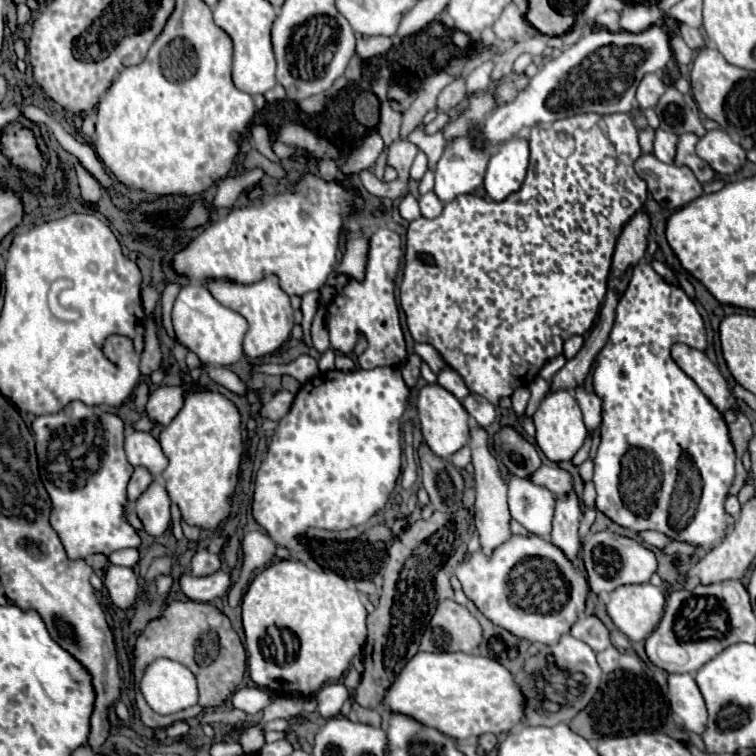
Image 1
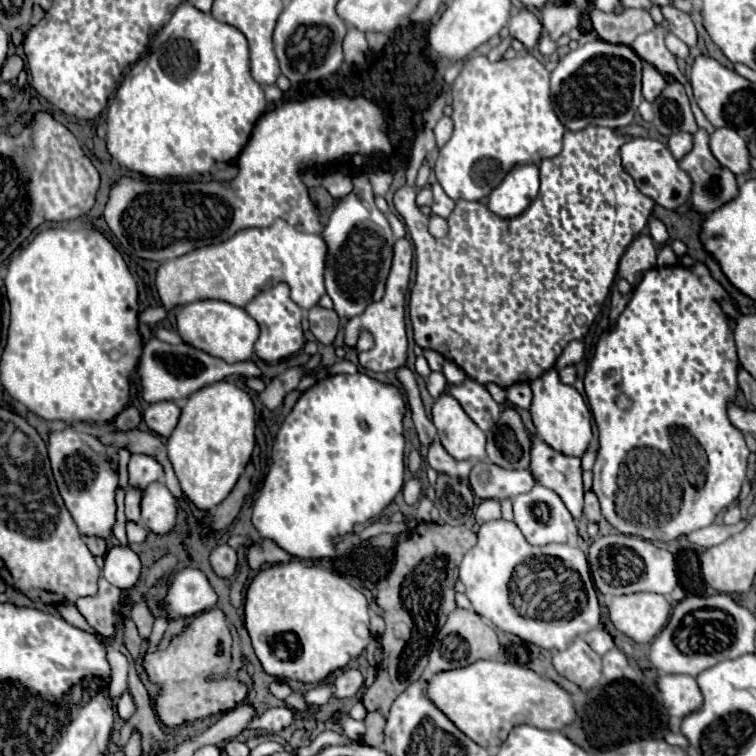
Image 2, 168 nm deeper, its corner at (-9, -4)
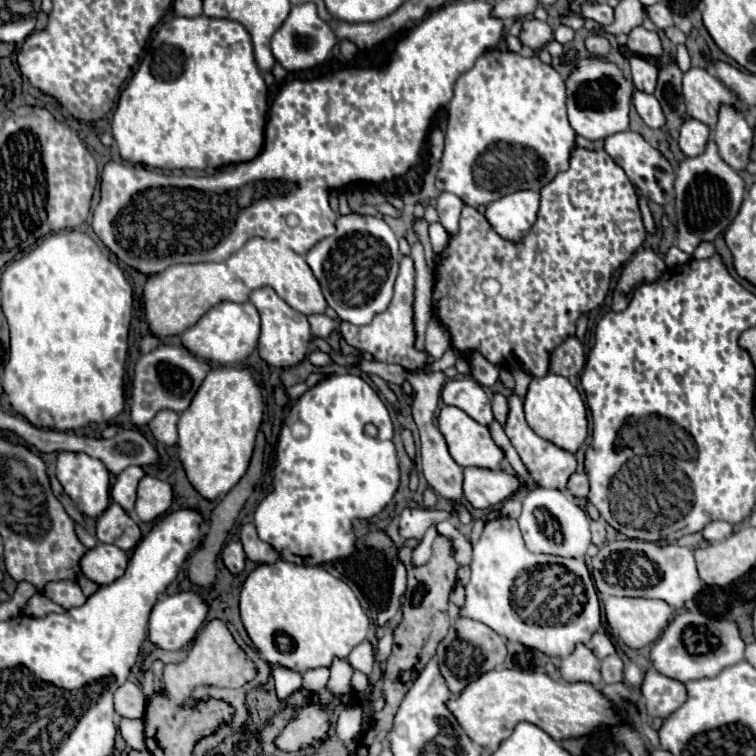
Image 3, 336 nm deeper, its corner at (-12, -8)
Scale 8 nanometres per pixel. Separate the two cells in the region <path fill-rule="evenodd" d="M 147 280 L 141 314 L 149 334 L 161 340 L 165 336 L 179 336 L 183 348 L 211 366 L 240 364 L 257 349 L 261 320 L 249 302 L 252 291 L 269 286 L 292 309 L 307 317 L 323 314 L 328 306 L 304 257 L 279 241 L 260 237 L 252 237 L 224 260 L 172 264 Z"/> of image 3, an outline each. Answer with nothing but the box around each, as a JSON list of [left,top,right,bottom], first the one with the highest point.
[[141,237,328,340],[179,301,260,366]]

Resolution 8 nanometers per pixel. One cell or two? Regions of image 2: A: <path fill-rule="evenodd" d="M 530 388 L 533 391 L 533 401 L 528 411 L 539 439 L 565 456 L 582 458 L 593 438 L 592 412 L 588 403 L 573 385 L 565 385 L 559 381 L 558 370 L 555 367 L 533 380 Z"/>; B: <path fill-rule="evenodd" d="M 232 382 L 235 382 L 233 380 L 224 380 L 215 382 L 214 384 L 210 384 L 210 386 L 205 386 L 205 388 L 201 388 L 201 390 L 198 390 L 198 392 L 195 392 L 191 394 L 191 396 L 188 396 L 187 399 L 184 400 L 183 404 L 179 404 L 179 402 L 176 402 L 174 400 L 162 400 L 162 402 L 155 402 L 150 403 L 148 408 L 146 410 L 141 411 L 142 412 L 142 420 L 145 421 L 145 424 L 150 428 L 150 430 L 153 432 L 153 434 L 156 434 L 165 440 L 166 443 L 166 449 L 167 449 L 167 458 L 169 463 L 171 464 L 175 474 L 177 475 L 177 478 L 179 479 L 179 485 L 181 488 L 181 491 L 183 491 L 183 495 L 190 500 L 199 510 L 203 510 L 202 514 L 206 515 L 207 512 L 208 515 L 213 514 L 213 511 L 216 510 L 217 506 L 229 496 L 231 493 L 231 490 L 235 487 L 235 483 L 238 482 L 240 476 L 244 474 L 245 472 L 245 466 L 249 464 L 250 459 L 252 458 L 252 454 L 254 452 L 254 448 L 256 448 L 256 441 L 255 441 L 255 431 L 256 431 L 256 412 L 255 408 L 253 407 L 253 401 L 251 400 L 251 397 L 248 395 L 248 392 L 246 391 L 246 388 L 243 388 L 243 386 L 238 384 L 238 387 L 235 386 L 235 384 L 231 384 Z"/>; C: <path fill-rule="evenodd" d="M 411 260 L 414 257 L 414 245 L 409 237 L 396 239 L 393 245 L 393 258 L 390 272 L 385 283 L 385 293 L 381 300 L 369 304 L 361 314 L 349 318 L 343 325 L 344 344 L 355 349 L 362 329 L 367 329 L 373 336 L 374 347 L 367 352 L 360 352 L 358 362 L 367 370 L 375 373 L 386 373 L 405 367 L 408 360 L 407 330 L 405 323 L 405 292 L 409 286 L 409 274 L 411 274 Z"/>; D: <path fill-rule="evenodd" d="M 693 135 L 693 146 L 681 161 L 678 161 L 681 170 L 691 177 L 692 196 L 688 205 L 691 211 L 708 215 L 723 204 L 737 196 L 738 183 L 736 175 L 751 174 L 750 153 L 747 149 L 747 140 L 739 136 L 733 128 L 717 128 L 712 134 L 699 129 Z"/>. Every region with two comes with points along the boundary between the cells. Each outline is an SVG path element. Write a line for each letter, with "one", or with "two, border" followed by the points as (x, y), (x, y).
A: one
B: two, border (181, 404), (179, 419), (165, 440)
C: one
D: two, border (710, 134), (709, 148), (712, 155), (735, 175)

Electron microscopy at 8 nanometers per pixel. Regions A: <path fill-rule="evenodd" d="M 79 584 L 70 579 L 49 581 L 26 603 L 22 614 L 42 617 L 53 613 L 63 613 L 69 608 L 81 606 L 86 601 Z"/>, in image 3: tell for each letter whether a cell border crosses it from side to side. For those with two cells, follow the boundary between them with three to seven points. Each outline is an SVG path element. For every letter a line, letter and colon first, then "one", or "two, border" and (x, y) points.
A: two, border (40, 590), (49, 599), (65, 609)

